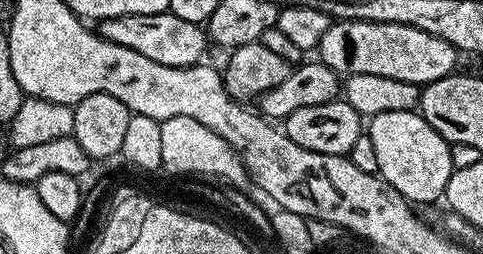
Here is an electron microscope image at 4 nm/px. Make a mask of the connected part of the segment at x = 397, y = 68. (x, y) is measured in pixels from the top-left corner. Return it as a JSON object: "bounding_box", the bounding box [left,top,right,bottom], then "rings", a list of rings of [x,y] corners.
{"bounding_box":[318,20,458,87],"rings":[[[333,20],[326,35],[322,35],[318,57],[341,75],[386,75],[386,79],[402,79],[423,87],[452,74],[457,68],[458,51],[446,39],[402,23]]]}

